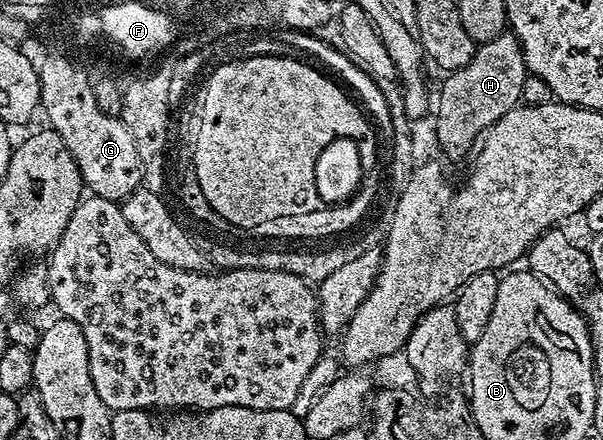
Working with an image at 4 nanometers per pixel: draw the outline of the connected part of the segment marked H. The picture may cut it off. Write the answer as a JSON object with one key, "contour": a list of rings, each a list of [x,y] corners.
{"contour":[[[505,31],[497,39],[482,42],[464,69],[452,69],[444,76],[447,78],[439,89],[439,97],[437,93],[435,137],[440,147],[455,161],[470,154],[497,119],[522,102],[527,76],[523,48],[514,33]]]}

